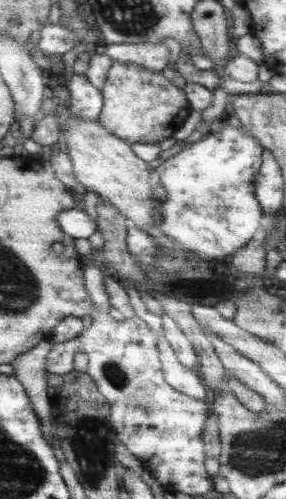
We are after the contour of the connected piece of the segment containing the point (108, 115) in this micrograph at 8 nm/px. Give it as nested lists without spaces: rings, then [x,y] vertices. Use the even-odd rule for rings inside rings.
[[[112,62],[100,92],[102,106],[96,122],[127,144],[159,144],[178,131],[190,110],[183,90],[173,84],[167,73],[149,72],[133,64]]]

